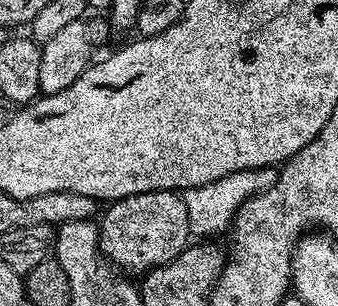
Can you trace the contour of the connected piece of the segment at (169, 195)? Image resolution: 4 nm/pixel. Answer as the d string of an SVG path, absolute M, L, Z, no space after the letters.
M169 189L145 191L141 195L129 195L120 201L112 201L104 209L107 210L103 213L103 221L98 222L99 250L112 265L128 274L143 275L149 269L169 263L173 259L177 259L177 255L181 255L181 251L189 244L191 237L189 215L185 215L185 203L178 192Z

